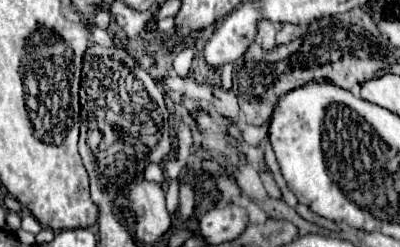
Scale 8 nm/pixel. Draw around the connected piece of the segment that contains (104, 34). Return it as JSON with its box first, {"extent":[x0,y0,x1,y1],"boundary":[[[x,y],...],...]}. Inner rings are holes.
{"extent":[89,24,114,48],"boundary":[[[91,24],[89,33],[90,41],[96,42],[107,48],[114,45],[113,37],[107,31],[95,27],[94,24]]]}

